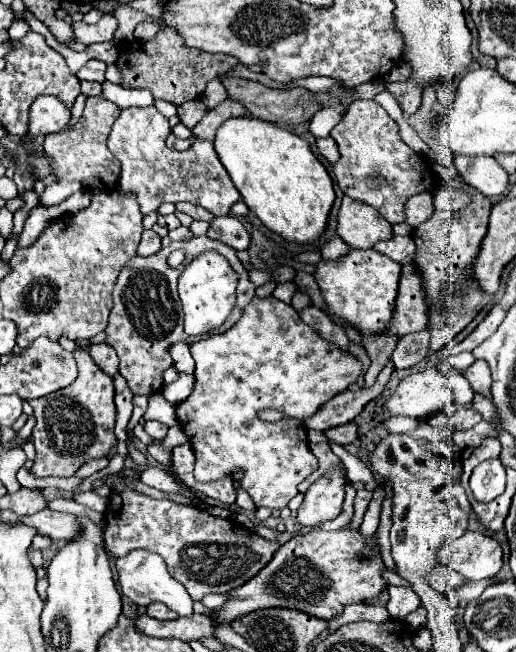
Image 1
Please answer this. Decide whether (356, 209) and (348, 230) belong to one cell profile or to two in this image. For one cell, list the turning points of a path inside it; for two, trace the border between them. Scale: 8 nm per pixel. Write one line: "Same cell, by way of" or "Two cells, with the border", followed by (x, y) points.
Same cell, by way of (345, 218)

